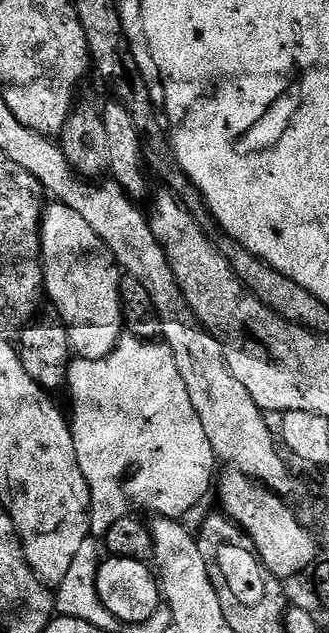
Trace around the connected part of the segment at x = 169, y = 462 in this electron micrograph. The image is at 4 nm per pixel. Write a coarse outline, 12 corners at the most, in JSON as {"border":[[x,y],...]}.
{"border":[[172,348],[75,357],[90,532],[114,489],[159,518],[211,493],[214,449]]}

